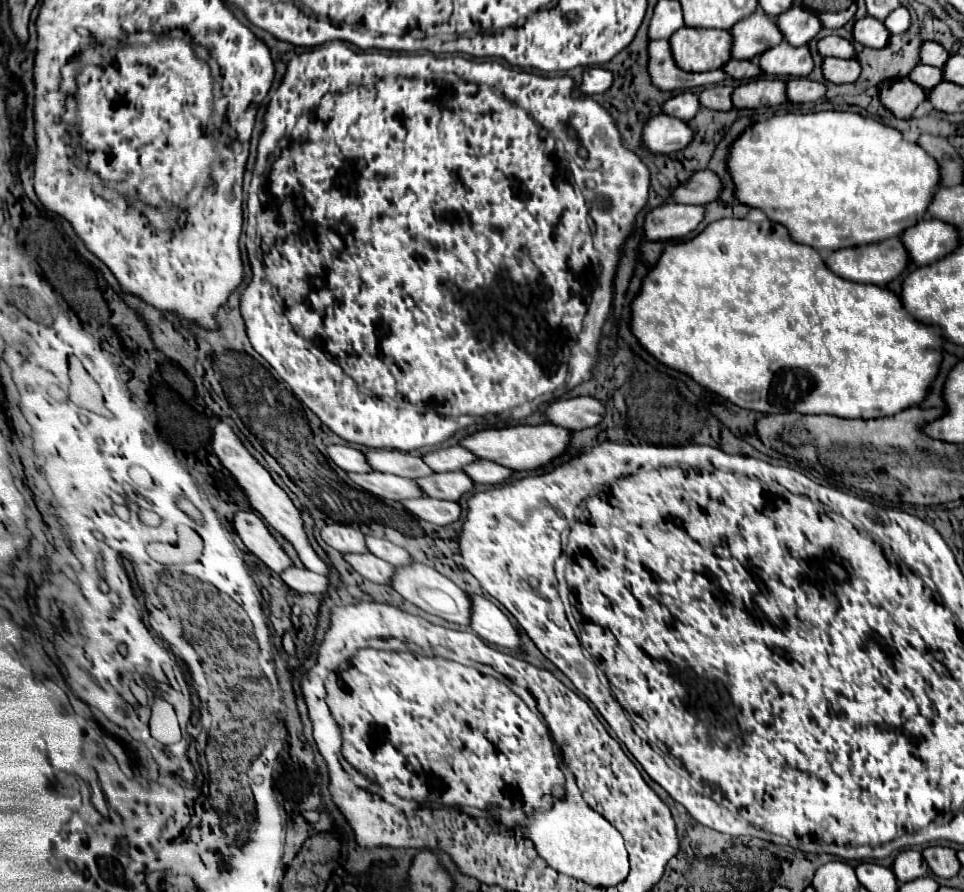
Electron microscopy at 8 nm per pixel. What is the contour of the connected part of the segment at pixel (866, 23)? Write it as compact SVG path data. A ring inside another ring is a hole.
M865 16L863 20L855 20L853 38L867 48L883 48L883 44L887 44L889 40L889 32L883 26L883 22Z

